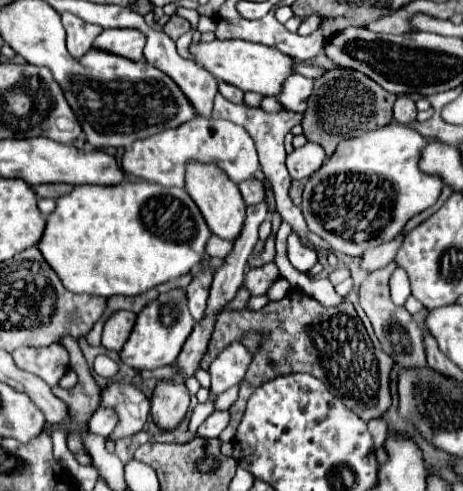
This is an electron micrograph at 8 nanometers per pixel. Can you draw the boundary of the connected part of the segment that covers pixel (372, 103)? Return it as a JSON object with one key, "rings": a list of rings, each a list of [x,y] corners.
{"rings":[[[348,67],[326,69],[320,77],[314,79],[314,89],[302,119],[304,135],[308,141],[322,145],[326,151],[326,157],[330,157],[336,151],[340,141],[358,137],[366,131],[374,131],[374,129],[380,129],[382,125],[388,125],[392,121],[394,101],[396,101],[394,93],[390,95],[376,81],[372,81],[370,77],[354,69],[348,69]]]}

